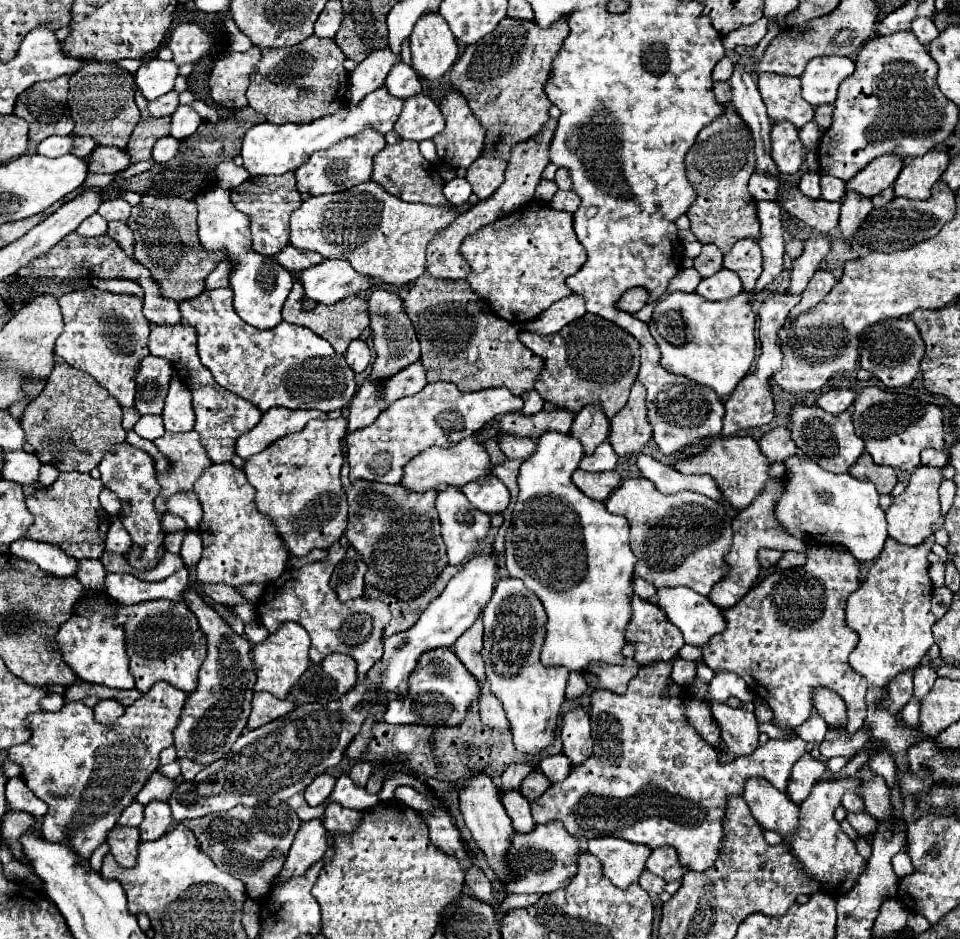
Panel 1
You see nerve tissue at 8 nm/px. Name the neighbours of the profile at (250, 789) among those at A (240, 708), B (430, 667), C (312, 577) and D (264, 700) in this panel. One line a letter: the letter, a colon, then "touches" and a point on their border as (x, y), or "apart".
A: touches (225, 754)
B: touches (409, 676)
C: touches (377, 662)
D: touches (274, 719)

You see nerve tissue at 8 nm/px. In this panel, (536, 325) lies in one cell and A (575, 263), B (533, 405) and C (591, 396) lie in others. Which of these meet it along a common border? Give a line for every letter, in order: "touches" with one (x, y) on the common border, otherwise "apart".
A: touches (546, 309)
B: apart
C: touches (552, 334)

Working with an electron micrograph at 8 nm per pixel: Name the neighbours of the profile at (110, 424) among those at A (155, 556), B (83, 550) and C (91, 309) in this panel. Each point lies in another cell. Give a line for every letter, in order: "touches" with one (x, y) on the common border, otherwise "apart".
A: touches (108, 449)
B: touches (76, 471)
C: touches (96, 381)

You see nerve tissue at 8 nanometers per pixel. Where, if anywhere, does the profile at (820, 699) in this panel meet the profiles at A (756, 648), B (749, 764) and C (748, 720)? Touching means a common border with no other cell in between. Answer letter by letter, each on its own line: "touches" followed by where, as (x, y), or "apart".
A: touches (837, 695)
B: apart
C: apart

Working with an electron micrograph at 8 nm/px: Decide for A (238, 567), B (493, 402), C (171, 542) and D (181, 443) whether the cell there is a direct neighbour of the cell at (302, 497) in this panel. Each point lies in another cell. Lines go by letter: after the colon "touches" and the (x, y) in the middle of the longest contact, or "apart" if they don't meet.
A: touches (263, 514)
B: touches (344, 447)
C: apart
D: apart

